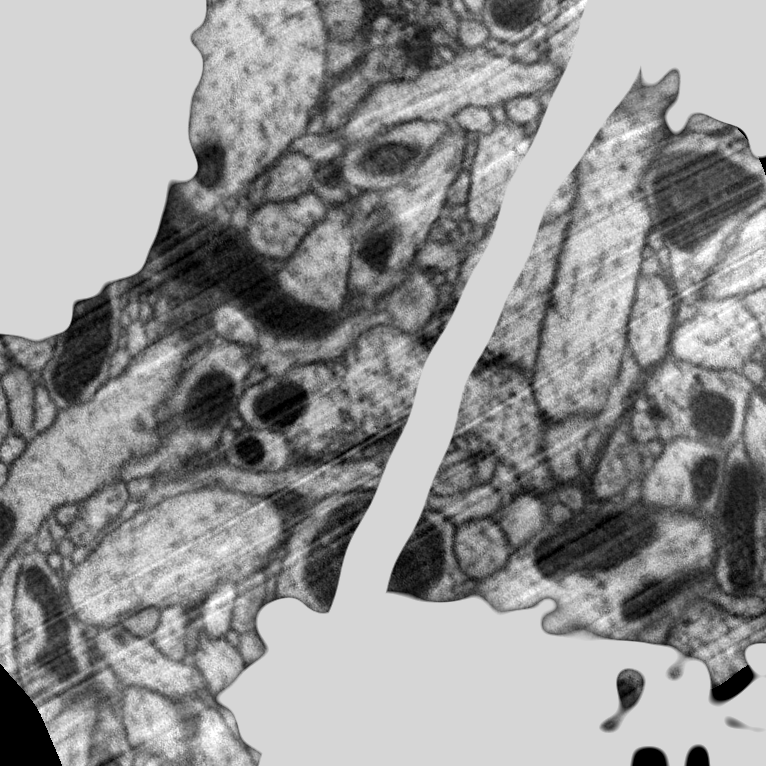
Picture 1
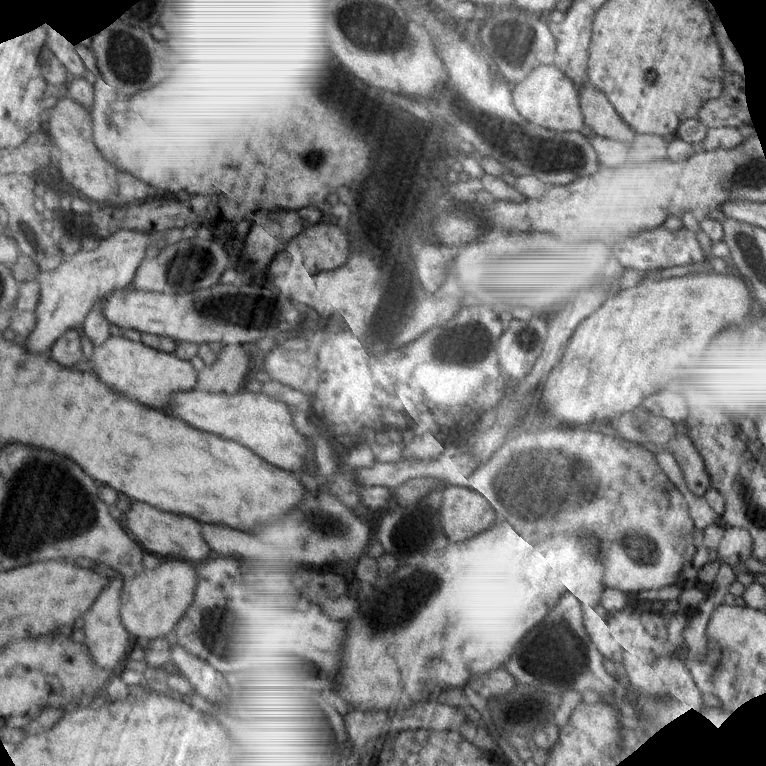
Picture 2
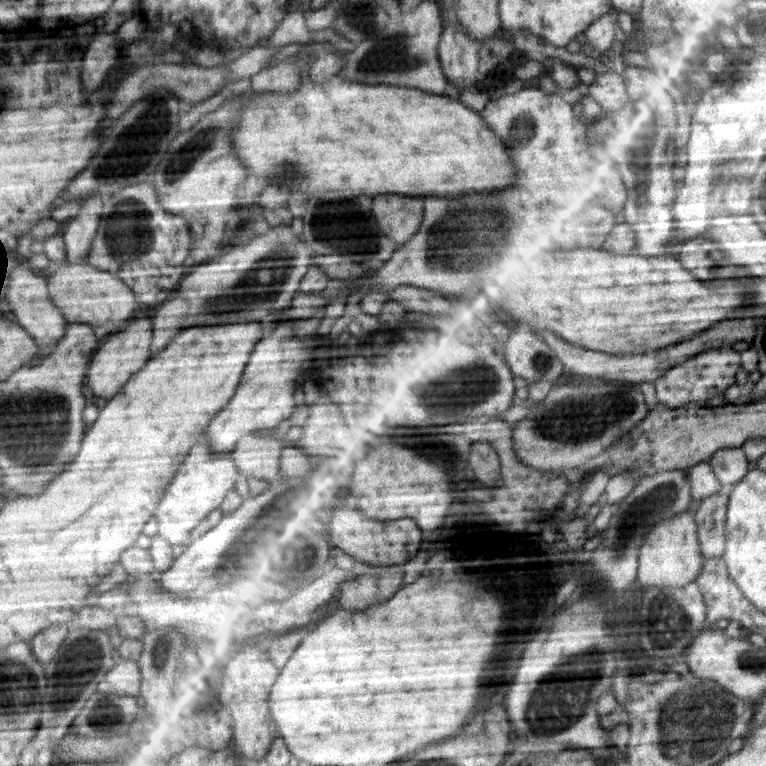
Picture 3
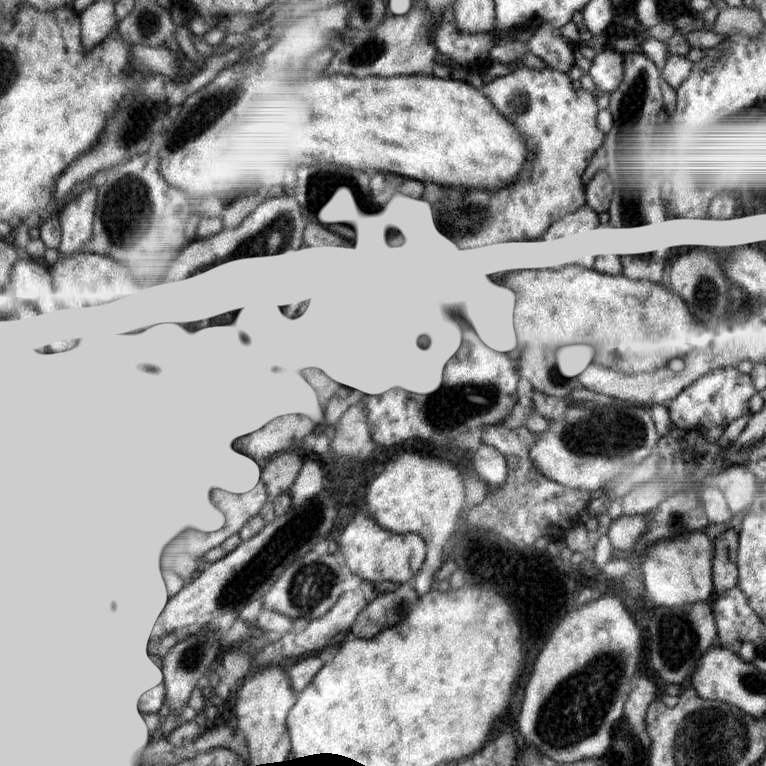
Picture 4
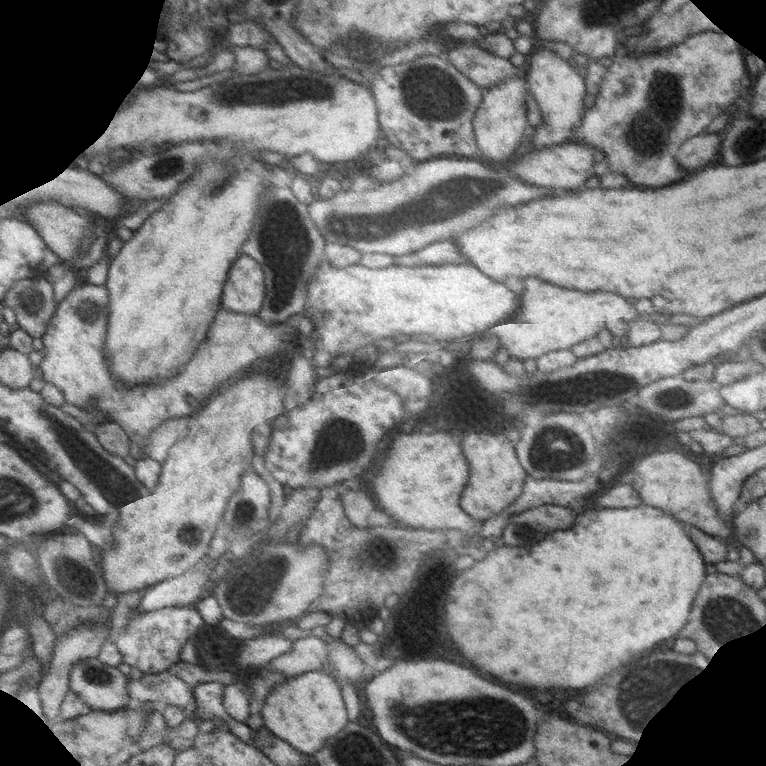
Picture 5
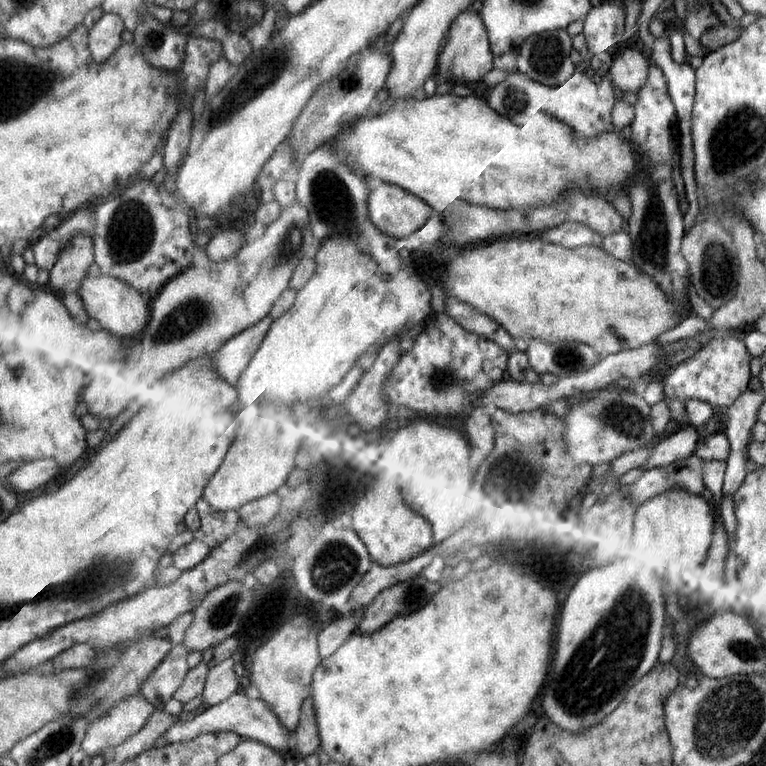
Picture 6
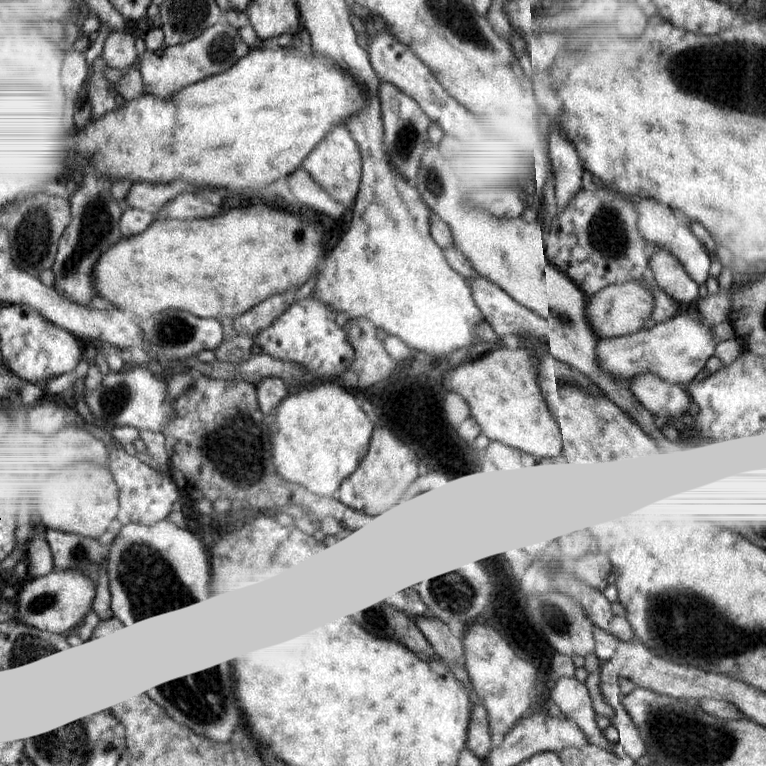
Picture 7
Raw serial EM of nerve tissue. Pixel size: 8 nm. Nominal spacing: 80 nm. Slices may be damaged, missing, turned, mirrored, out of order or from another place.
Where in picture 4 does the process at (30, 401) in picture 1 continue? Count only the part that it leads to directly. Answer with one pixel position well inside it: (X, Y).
(725, 554)

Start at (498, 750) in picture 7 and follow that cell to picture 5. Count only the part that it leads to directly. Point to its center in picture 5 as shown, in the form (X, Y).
(729, 476)

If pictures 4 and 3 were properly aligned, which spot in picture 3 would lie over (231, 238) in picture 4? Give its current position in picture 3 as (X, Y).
(239, 264)

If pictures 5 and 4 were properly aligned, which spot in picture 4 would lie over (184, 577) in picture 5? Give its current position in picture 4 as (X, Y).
(656, 378)

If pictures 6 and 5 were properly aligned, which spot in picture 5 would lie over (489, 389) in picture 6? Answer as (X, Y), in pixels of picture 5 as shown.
(311, 482)

